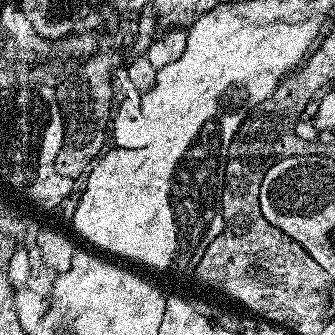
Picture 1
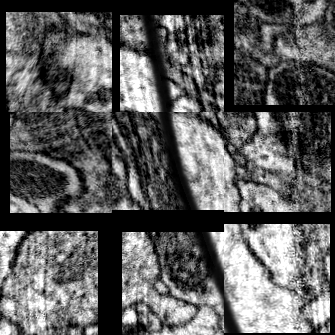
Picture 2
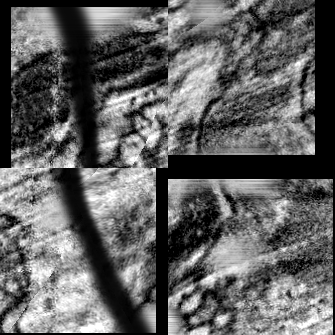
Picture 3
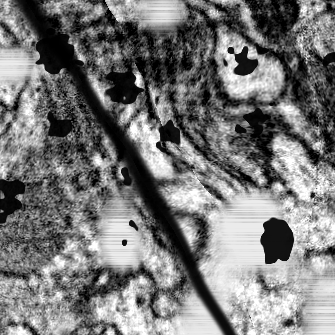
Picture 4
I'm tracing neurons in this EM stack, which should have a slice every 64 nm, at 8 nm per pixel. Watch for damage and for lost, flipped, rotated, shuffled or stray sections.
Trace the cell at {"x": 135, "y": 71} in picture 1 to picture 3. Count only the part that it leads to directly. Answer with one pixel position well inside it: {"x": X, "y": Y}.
{"x": 166, "y": 111}

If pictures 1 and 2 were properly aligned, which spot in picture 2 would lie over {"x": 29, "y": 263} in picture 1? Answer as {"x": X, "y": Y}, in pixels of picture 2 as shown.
{"x": 310, "y": 278}

